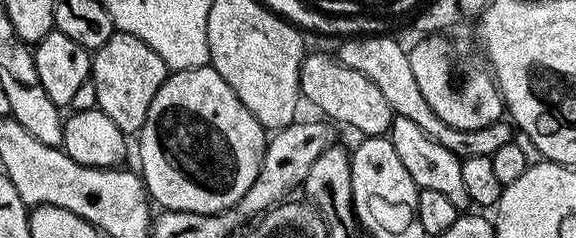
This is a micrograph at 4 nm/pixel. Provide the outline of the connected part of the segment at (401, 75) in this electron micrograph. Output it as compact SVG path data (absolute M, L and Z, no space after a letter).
M394 35L381 36L352 36L344 39L337 52L337 59L345 66L357 70L357 74L365 74L381 94L385 94L385 102L389 102L395 116L404 116L412 122L417 122L429 138L441 142L445 150L449 150L460 158L464 156L491 156L497 149L512 143L515 139L516 129L506 119L493 122L489 126L481 126L481 130L457 130L457 126L449 126L437 118L436 112L431 109L429 102L421 95L420 88L413 78L413 66L409 66L407 52L401 50L398 39Z

